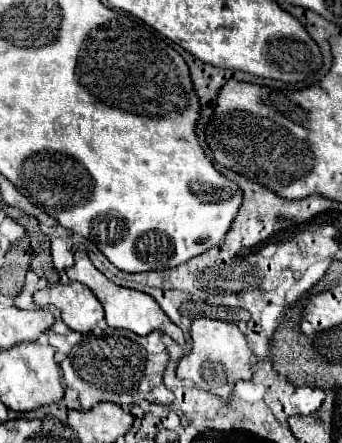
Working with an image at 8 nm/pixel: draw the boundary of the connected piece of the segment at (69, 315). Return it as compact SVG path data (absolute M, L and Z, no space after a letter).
M79 282L55 284L35 292L33 298L39 306L57 306L63 322L75 332L89 332L99 320L103 320L103 308L95 300L93 292Z

